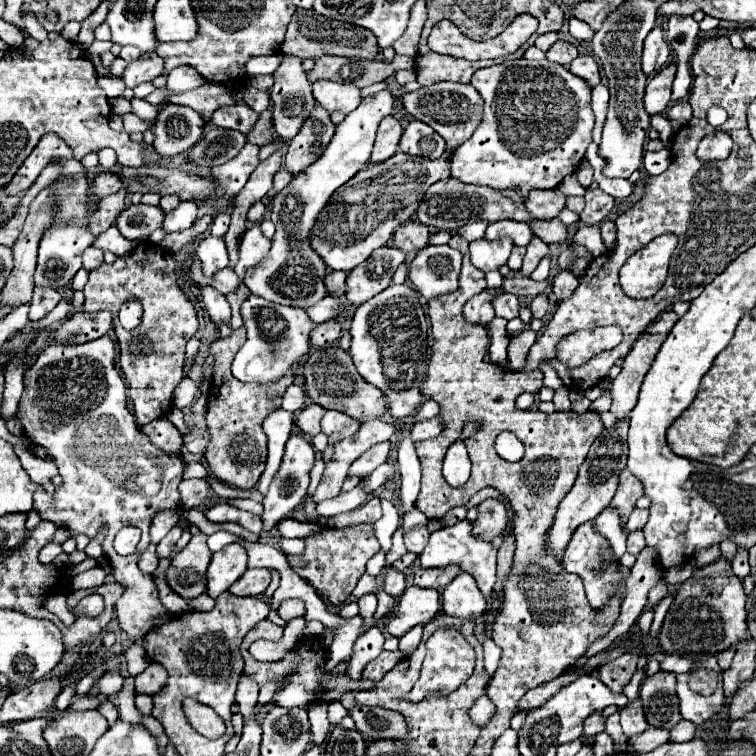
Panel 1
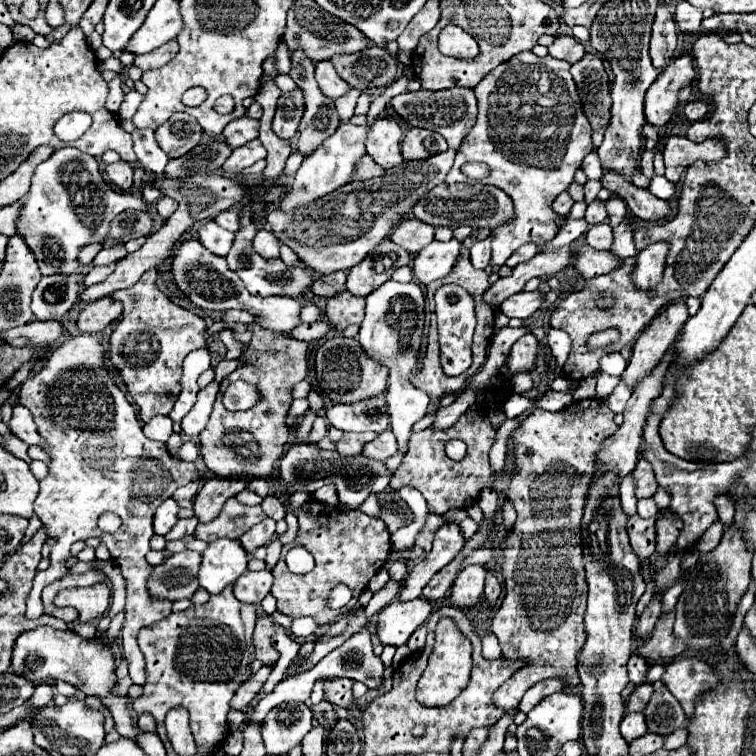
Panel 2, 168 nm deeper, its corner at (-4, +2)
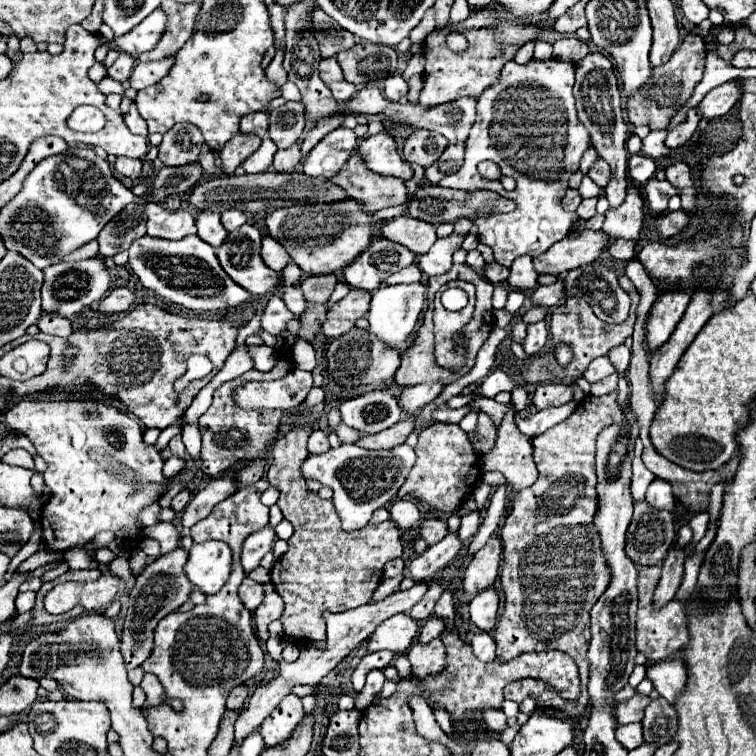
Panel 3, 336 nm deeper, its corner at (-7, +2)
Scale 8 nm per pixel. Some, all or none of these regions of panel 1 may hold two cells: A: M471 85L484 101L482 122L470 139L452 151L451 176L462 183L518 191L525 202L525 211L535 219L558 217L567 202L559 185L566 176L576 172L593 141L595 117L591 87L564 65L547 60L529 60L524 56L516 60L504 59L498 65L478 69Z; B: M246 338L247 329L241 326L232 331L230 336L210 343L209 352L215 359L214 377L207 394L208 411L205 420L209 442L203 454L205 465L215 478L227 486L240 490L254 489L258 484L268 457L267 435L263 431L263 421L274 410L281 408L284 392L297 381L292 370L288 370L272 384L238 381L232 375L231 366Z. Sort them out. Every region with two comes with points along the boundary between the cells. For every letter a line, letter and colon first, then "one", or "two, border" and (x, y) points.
A: two, border (558, 188), (533, 189), (524, 201)
B: one

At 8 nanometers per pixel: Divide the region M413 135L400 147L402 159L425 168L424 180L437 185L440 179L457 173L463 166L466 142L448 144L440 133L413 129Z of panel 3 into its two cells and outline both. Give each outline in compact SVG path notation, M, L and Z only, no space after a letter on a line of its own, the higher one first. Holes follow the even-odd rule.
M413 129L413 135L400 147L402 159L409 164L427 168L437 161L447 148L448 141L440 133L424 129Z
M466 142L447 144L447 148L445 148L439 159L425 168L423 181L430 185L437 185L440 179L457 173L463 166L465 149Z

